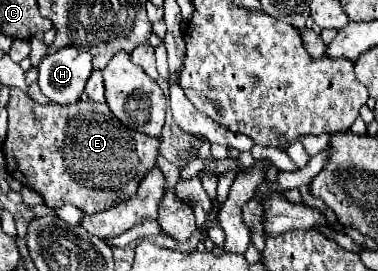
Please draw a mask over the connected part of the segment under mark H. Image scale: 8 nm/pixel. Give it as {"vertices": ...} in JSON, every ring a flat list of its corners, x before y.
{"vertices":[[67,46,39,64,37,82,51,102,73,104,81,98,91,70,91,54]]}

